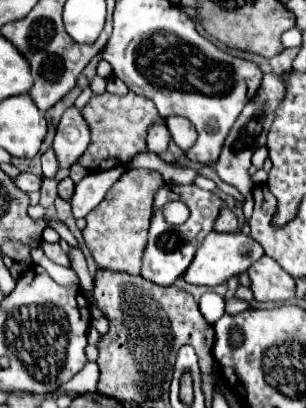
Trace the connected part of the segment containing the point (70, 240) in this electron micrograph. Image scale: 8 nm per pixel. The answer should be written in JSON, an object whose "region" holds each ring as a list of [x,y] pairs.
{"region":[[[55,221],[49,222],[49,227],[54,228],[60,234],[60,237],[64,239],[71,247],[79,248],[77,239],[72,235],[70,230],[63,223]]]}

